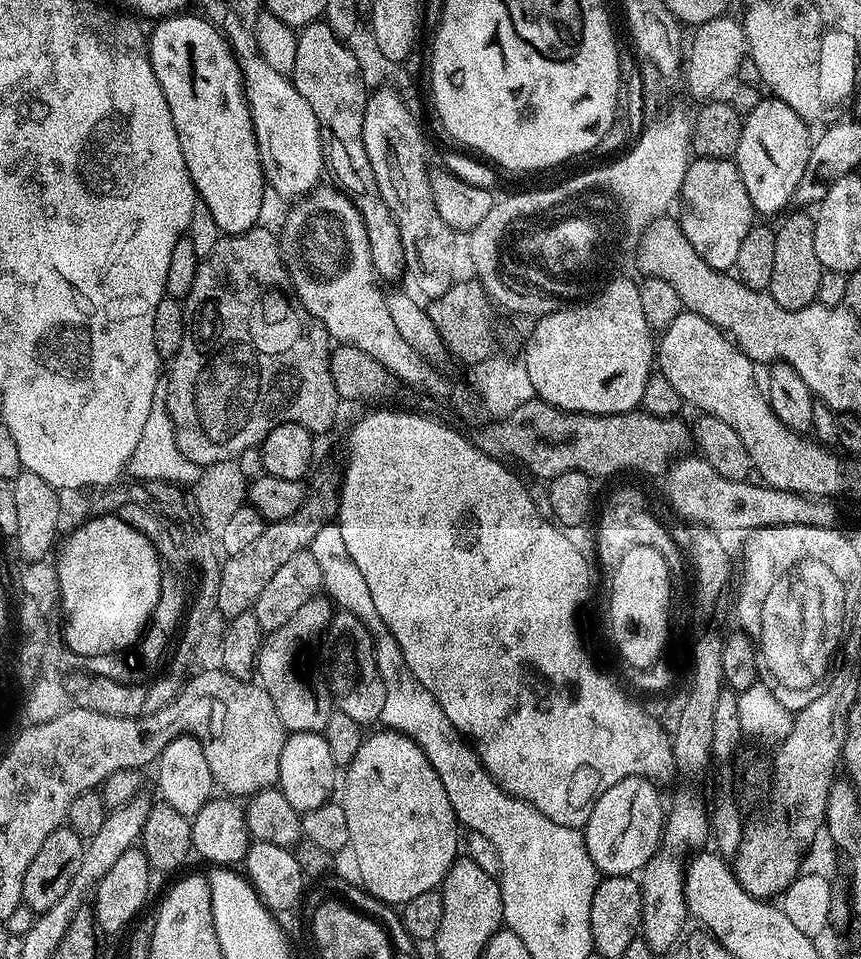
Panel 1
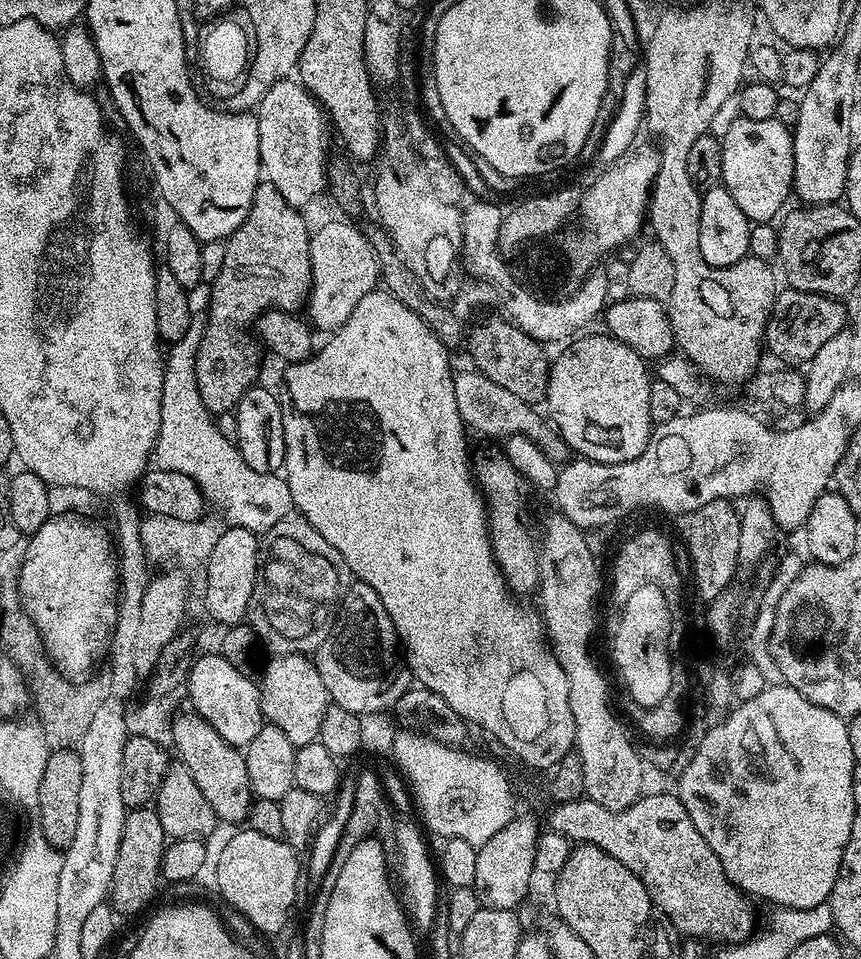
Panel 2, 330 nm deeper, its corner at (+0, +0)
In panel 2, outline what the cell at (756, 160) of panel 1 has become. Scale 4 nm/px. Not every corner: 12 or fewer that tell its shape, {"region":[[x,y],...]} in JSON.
{"region":[[736,118],[722,184],[766,224],[794,192],[789,125]]}

